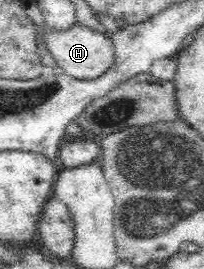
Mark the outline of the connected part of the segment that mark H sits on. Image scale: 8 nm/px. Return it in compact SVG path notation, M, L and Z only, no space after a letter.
M76 23L67 30L53 30L47 25L43 27L43 42L54 57L58 70L65 72L77 80L95 80L113 65L113 42L109 35L91 30Z

